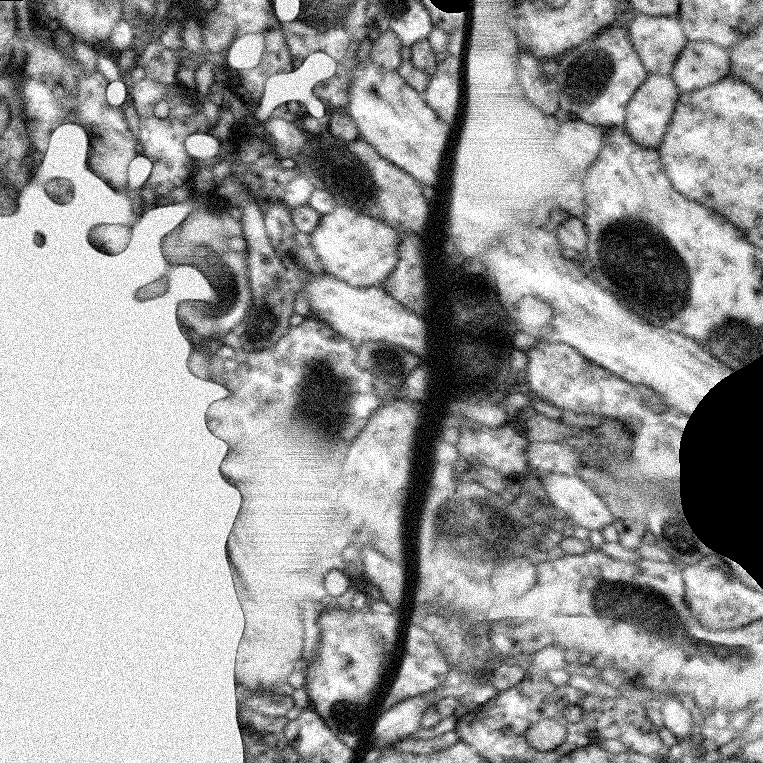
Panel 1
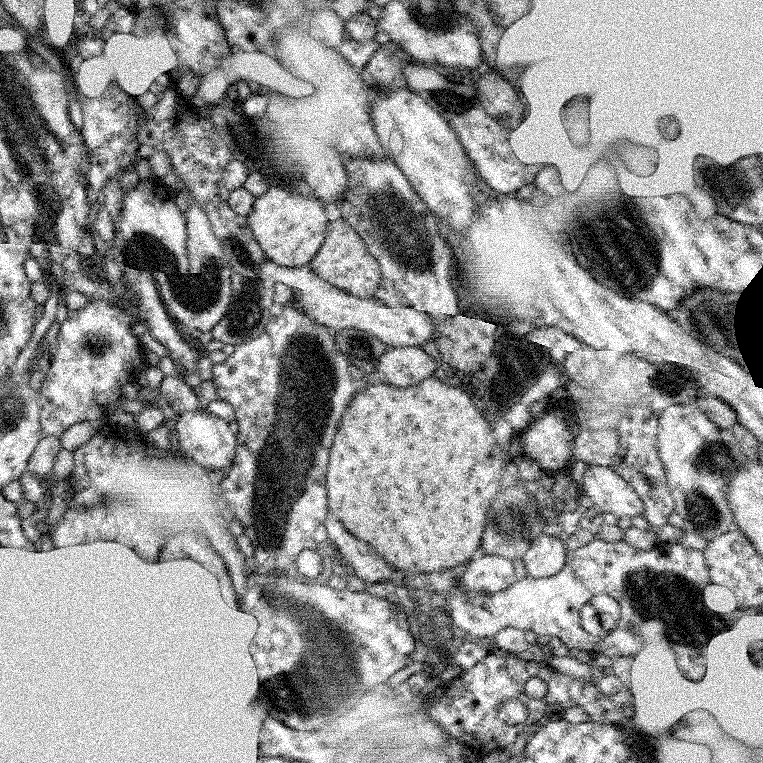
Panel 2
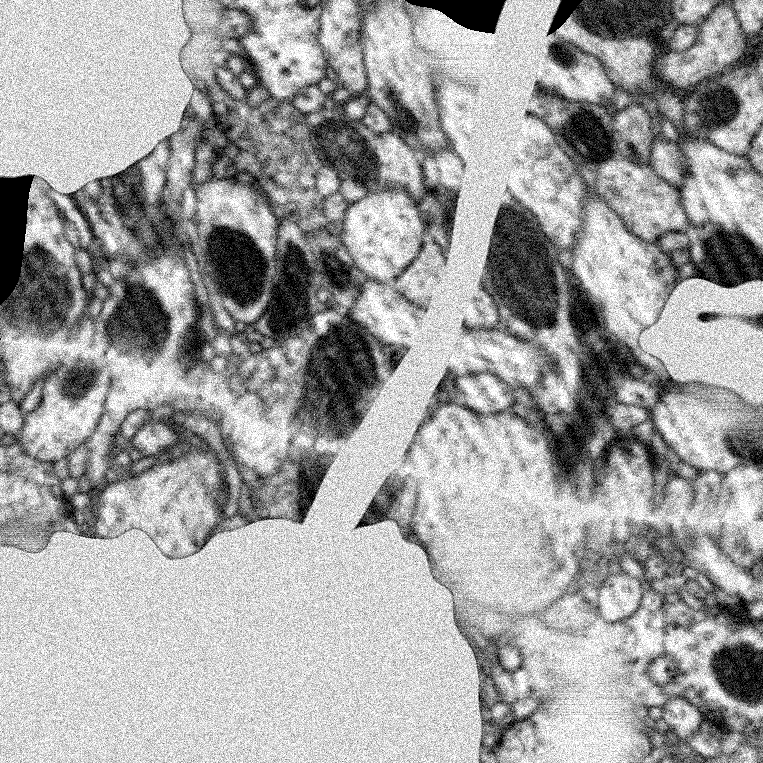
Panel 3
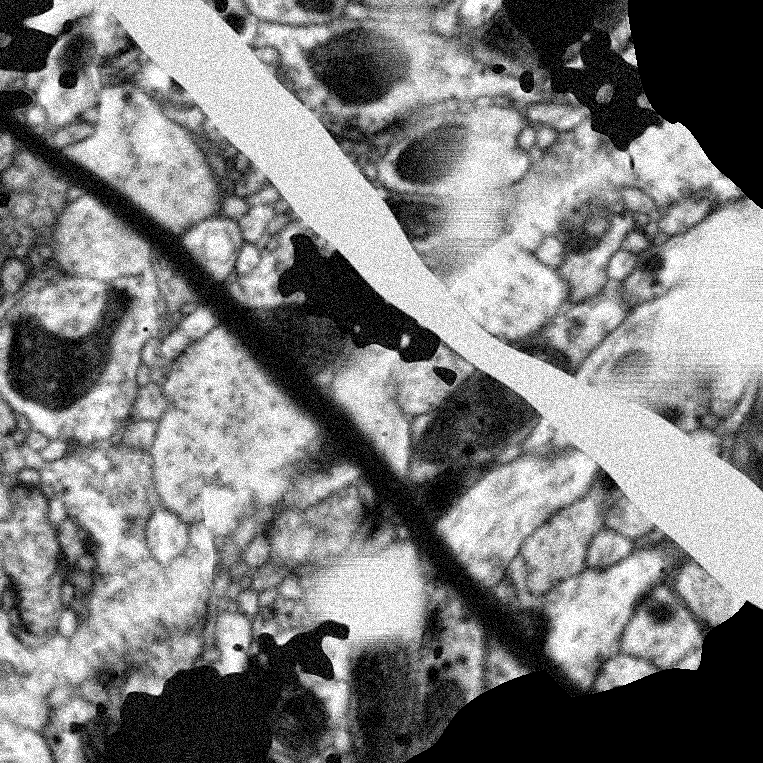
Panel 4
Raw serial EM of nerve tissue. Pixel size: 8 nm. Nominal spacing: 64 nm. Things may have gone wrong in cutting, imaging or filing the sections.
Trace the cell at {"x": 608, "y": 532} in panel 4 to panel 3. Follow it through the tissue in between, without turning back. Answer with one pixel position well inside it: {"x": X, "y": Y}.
{"x": 667, "y": 160}

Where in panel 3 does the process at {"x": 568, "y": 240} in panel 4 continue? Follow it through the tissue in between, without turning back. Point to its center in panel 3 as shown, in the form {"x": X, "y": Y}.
{"x": 353, "y": 152}

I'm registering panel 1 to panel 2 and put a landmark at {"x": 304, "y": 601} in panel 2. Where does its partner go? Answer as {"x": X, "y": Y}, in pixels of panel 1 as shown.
{"x": 371, "y": 624}

